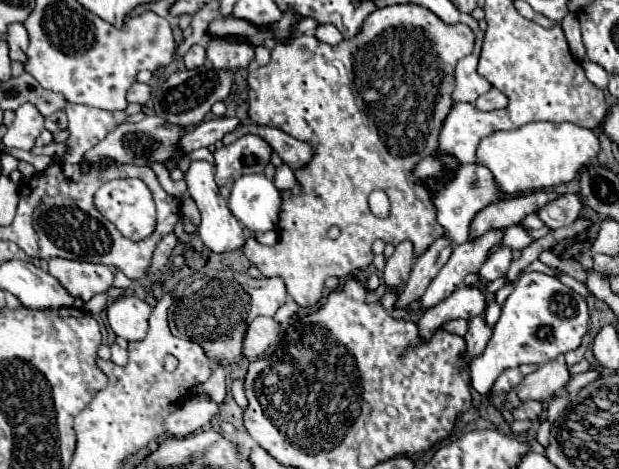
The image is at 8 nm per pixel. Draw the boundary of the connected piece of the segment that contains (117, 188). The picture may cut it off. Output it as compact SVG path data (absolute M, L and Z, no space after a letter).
M114 179L114 181L104 183L96 191L94 203L96 203L98 211L118 227L120 233L124 233L126 237L130 237L134 241L148 237L156 227L156 207L154 207L150 189L140 179Z

